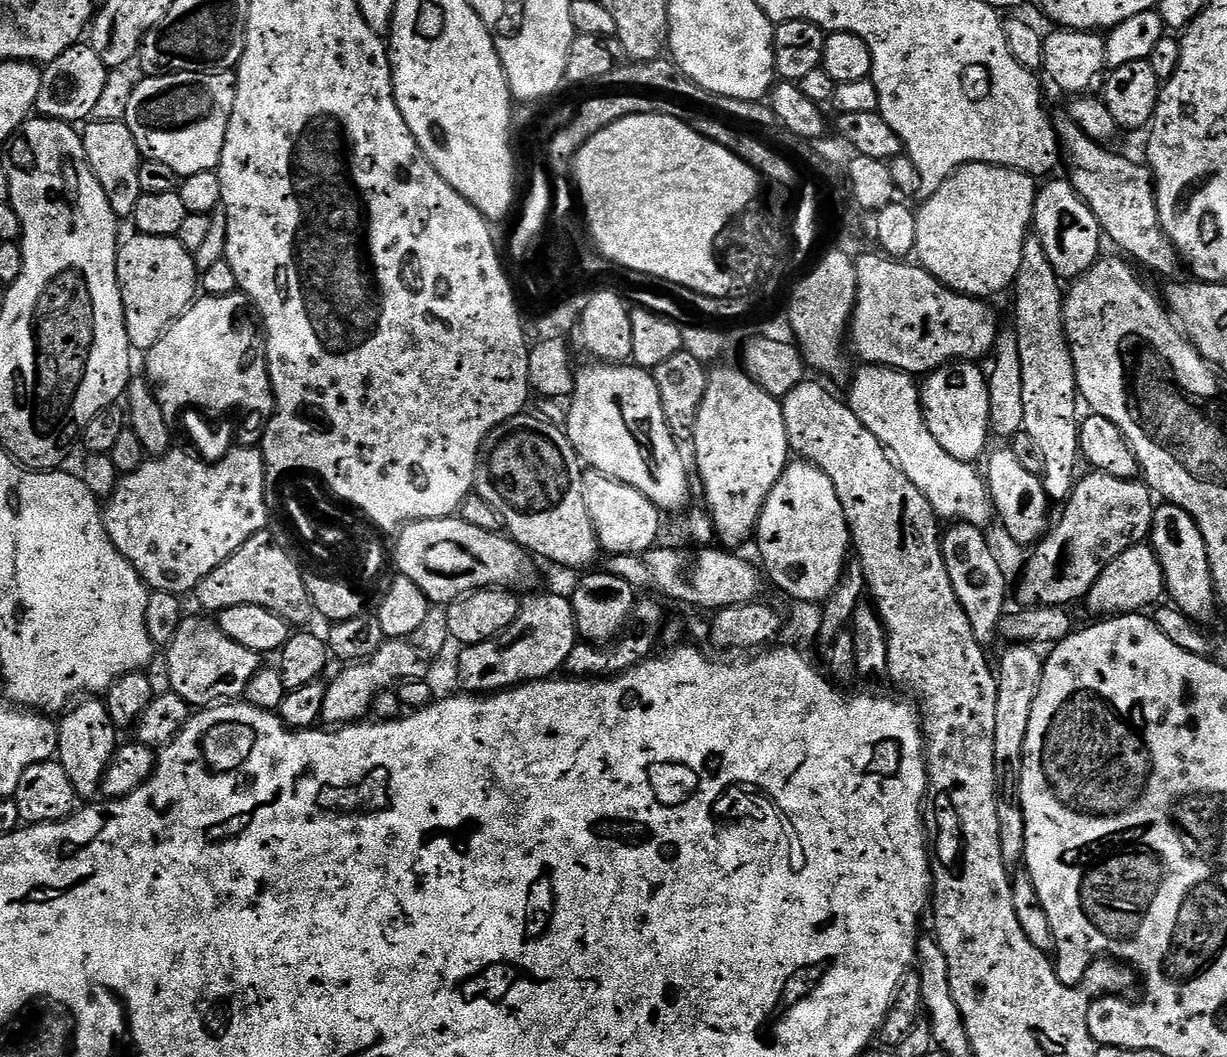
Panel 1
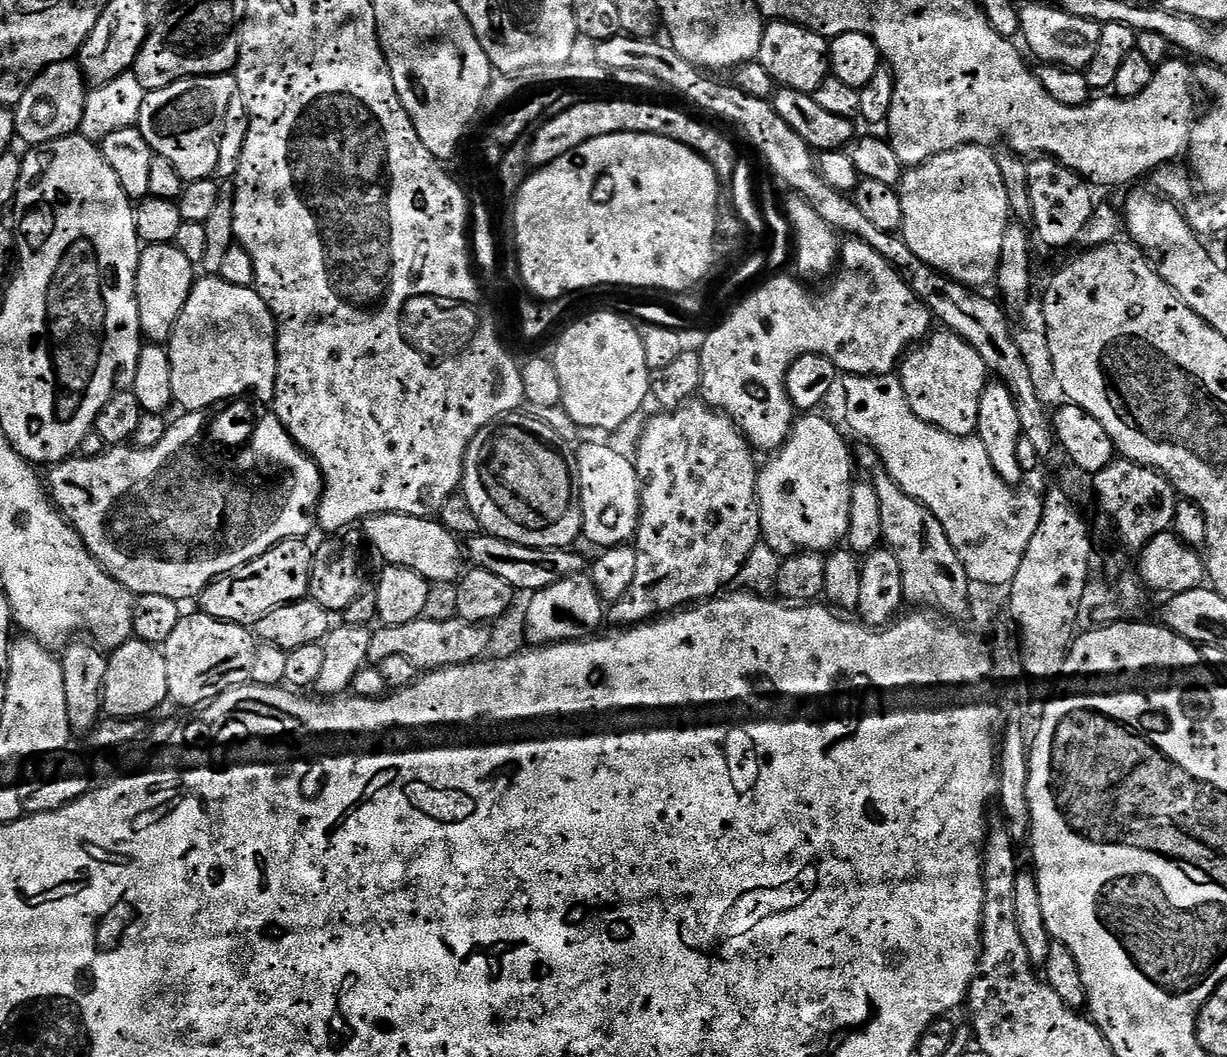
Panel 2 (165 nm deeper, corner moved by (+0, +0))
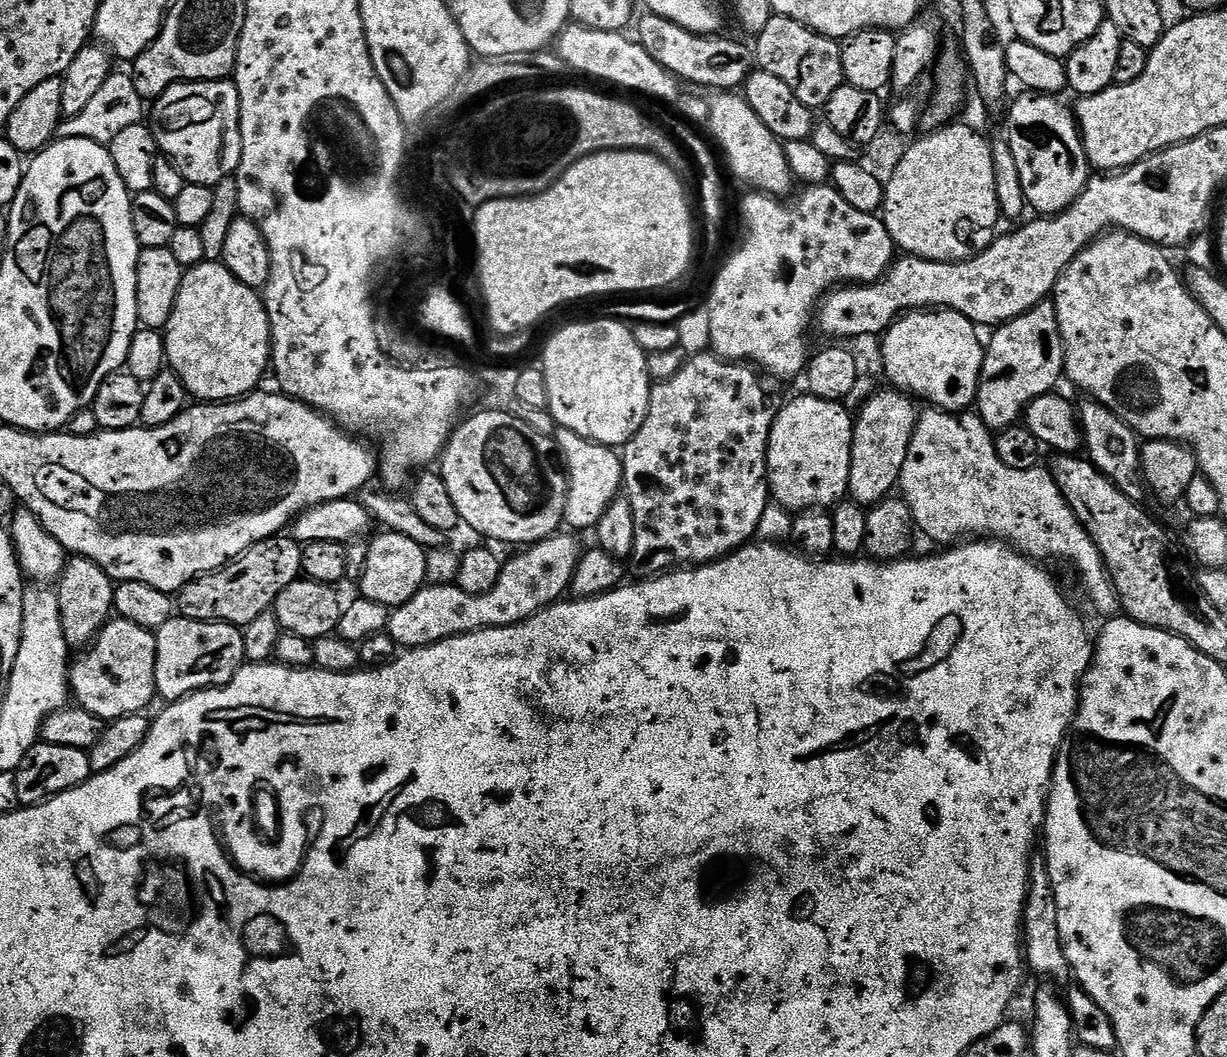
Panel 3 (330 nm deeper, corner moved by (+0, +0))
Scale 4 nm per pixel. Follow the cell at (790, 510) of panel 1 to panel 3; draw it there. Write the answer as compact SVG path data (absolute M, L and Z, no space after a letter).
M803 394L776 412L776 420L768 435L768 490L771 499L799 514L805 508L831 509L848 496L850 482L850 450L854 416L843 403Z

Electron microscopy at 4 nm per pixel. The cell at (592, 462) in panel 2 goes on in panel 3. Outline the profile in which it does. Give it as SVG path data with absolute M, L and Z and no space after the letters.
M557 427L554 439L568 478L564 524L572 528L595 529L602 514L606 514L609 506L621 495L624 482L624 461L621 453L607 444L587 440L561 427Z

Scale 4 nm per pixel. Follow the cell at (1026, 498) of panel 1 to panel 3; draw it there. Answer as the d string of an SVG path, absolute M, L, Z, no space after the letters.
M1051 302L1035 304L1033 308L1026 310L1026 314L1006 321L993 332L996 333L993 334L992 341L987 341L984 350L974 408L980 421L989 430L999 430L1013 427L1023 417L1028 404L1034 402L1034 398L1045 396L1057 387L1055 384L1064 376L1064 343L1056 322L1056 307Z

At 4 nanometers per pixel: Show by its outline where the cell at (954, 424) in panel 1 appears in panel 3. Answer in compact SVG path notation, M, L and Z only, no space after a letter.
M948 308L901 315L893 320L879 341L884 376L895 391L917 401L929 400L927 403L933 408L943 408L946 412L971 409L976 403L985 350L976 332L977 325Z

